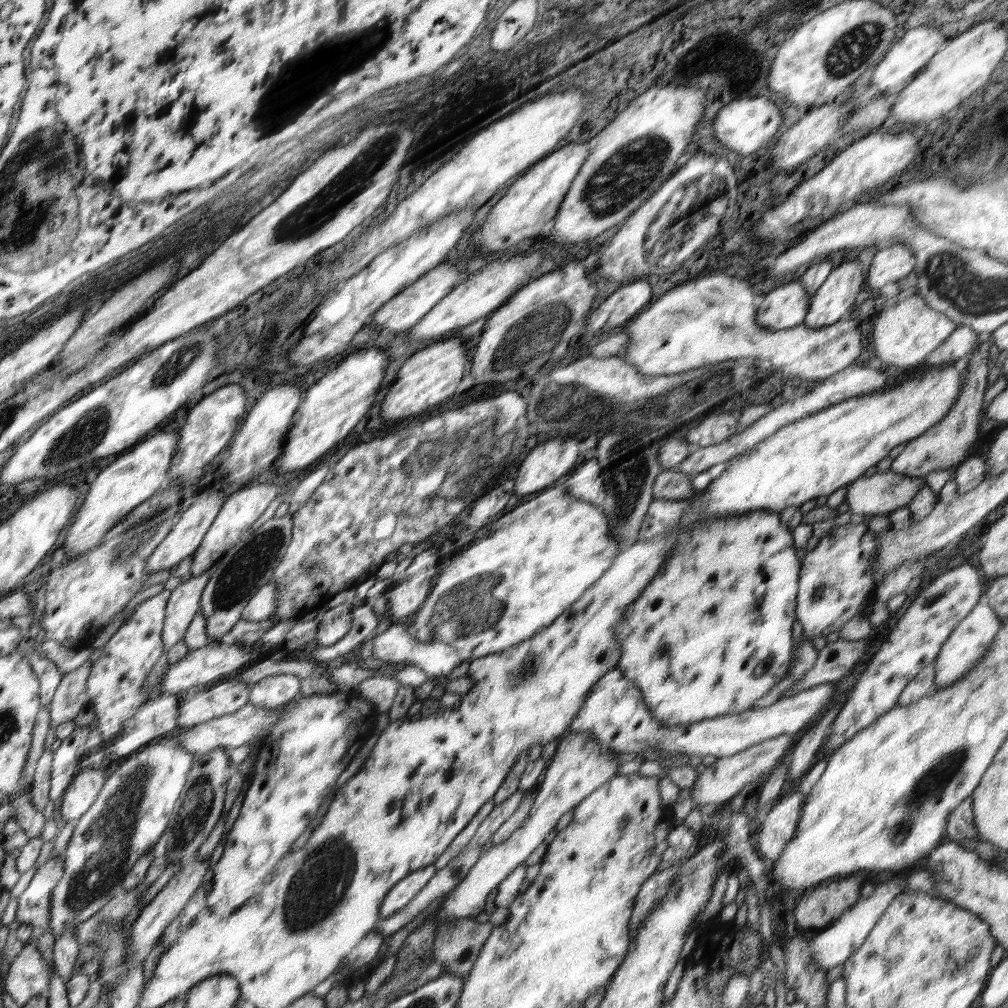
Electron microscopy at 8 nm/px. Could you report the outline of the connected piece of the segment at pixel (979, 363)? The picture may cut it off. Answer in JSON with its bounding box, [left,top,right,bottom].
[890,333,993,477]

